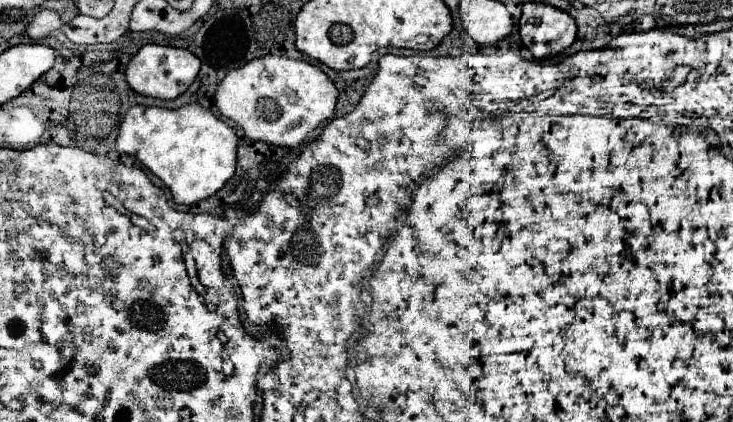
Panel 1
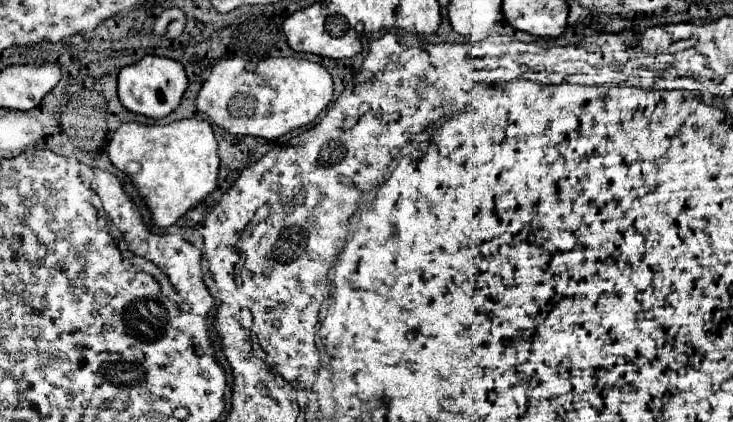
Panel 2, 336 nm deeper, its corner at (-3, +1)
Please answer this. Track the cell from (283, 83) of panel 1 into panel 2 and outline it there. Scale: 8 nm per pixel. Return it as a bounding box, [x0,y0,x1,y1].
[197,57,333,140]

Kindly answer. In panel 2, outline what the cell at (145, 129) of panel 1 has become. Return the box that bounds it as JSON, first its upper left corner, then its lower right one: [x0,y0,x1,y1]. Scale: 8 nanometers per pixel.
[109,118,219,228]

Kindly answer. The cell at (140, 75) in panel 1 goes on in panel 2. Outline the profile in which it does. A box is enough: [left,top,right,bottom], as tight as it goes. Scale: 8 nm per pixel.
[117,56,187,120]

